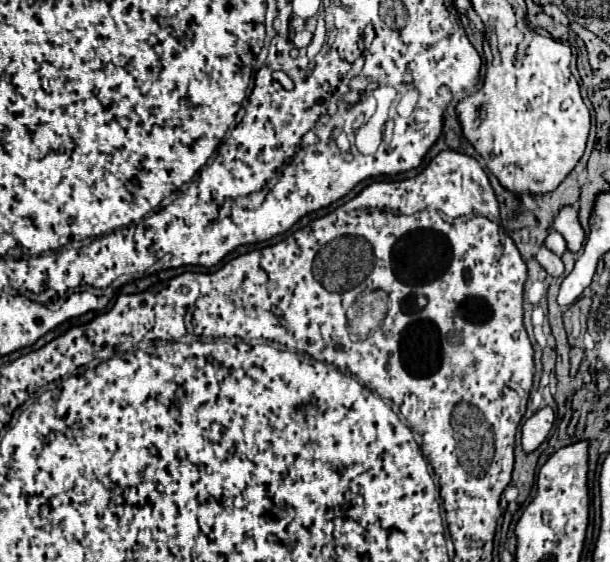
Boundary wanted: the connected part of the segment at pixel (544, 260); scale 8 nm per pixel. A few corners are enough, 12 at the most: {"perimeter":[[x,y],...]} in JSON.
{"perimeter":[[541,246],[537,260],[553,276],[563,274],[563,262],[557,254]]}

